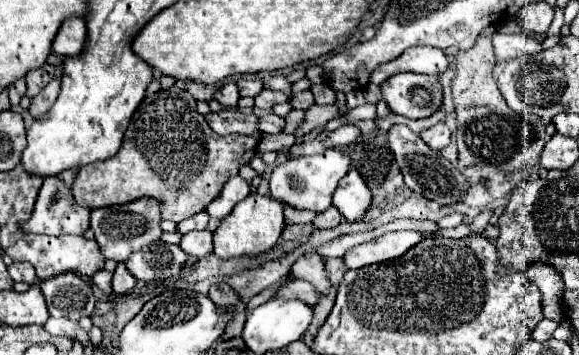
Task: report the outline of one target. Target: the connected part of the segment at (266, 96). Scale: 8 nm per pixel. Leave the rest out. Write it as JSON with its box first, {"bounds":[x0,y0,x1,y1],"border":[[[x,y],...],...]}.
{"bounds":[256,90,288,110],"border":[[[262,90],[256,98],[256,106],[258,108],[266,108],[266,110],[270,110],[274,104],[284,104],[284,102],[288,102],[288,96],[284,94],[284,92],[276,92],[276,90]]]}

